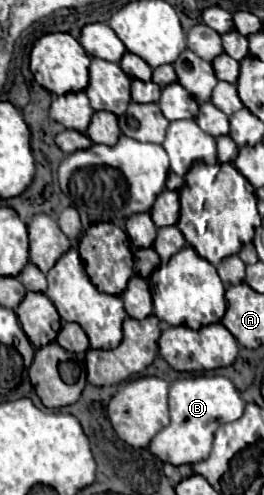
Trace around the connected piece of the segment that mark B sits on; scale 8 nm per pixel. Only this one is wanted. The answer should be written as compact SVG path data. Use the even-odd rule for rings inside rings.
M199 375L199 377L187 377L177 379L169 385L169 413L171 423L163 427L153 441L149 443L149 451L159 457L163 463L171 465L191 465L207 459L211 453L213 433L221 423L235 421L243 415L245 403L239 397L235 385L221 375Z

